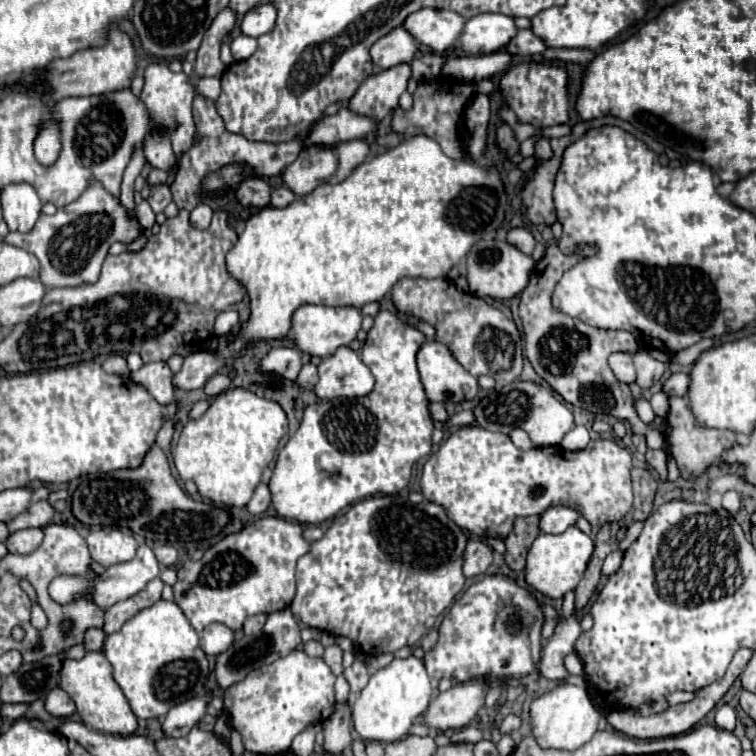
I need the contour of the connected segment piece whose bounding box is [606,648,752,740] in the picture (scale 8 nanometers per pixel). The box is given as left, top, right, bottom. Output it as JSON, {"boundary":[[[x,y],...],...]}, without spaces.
{"boundary":[[[740,648],[740,650],[734,654],[734,658],[732,658],[732,662],[730,662],[730,666],[728,666],[728,670],[726,670],[726,674],[724,674],[720,680],[716,680],[714,684],[708,684],[706,688],[696,690],[694,700],[690,700],[690,702],[670,706],[670,708],[666,708],[666,712],[660,712],[660,714],[654,714],[654,716],[634,716],[634,712],[630,712],[630,708],[610,708],[610,712],[606,714],[606,720],[608,720],[618,732],[624,732],[624,734],[628,734],[628,736],[632,736],[632,738],[642,738],[642,740],[666,738],[666,736],[684,734],[684,732],[690,730],[694,724],[698,724],[698,722],[716,706],[716,702],[728,692],[728,688],[734,684],[734,680],[736,680],[736,678],[740,676],[740,672],[746,668],[750,656],[752,656],[752,650]]]}

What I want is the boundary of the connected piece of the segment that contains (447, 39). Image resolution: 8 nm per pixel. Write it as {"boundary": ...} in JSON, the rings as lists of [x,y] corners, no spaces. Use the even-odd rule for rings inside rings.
{"boundary":[[[424,8],[410,14],[404,22],[406,30],[420,42],[442,54],[454,48],[460,40],[466,18],[452,10],[432,10]]]}

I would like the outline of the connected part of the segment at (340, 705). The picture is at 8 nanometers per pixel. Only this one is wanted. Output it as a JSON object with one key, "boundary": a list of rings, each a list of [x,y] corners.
{"boundary":[[[344,676],[336,680],[336,710],[324,720],[324,750],[338,754],[352,744],[352,692]]]}

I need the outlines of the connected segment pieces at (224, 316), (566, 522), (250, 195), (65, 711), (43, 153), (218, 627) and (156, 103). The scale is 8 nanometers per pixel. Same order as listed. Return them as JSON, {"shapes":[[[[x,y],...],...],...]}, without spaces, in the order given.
{"shapes":[[[[224,311],[221,312],[215,320],[214,334],[215,336],[222,336],[226,334],[230,328],[233,328],[239,319],[239,315],[236,311]]],[[[568,506],[548,508],[540,518],[540,530],[548,534],[562,534],[568,526],[574,526],[578,520],[578,512]]],[[[248,178],[236,188],[236,198],[242,206],[264,208],[270,204],[270,184],[264,178]]],[[[58,686],[58,688],[54,688],[54,690],[48,694],[48,698],[46,698],[46,710],[48,710],[52,716],[56,716],[56,718],[70,718],[70,716],[74,714],[74,710],[76,710],[76,704],[74,704],[74,700]]],[[[46,120],[42,122],[42,128],[38,128],[38,136],[34,140],[34,156],[40,164],[54,164],[54,160],[58,160],[58,152],[60,152],[62,144],[60,144],[60,128],[58,128],[58,120]]],[[[210,624],[202,632],[202,650],[208,656],[218,656],[226,652],[226,648],[230,648],[232,642],[234,642],[234,632],[224,624]]],[[[150,64],[146,70],[144,70],[144,90],[140,94],[142,102],[148,106],[152,118],[160,124],[164,124],[172,136],[172,148],[176,152],[176,156],[180,156],[182,152],[186,152],[192,142],[194,142],[194,122],[192,122],[192,100],[194,100],[196,92],[194,92],[194,86],[188,82],[188,76],[184,72],[180,74],[174,74],[168,70],[166,64]]]]}

